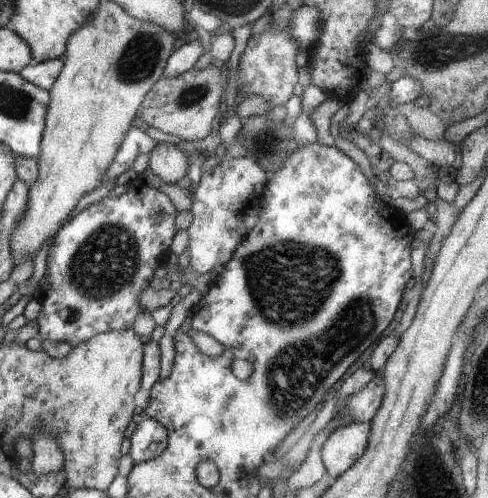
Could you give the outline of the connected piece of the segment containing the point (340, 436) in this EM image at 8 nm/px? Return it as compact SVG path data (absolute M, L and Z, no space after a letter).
M351 423L331 432L321 449L326 474L336 480L365 453L371 424Z

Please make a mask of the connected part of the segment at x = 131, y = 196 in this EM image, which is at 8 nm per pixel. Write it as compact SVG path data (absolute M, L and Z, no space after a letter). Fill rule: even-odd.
M133 182L130 191L121 194L120 196L107 196L99 202L90 204L88 208L81 210L79 214L72 217L72 220L68 221L65 225L60 227L60 230L53 236L52 244L48 248L47 262L46 262L46 289L44 293L40 295L39 301L41 302L41 311L35 320L39 326L40 338L46 340L53 340L54 342L69 342L73 347L82 344L87 340L90 340L94 335L100 333L107 333L108 331L122 332L126 329L132 329L135 323L136 317L141 310L141 304L139 296L141 292L149 286L154 278L154 270L159 266L165 264L165 260L170 253L170 245L172 244L173 236L177 232L177 214L176 206L172 203L172 200L159 189L154 187L148 187L148 185L142 182ZM158 213L161 218L156 221L155 214Z

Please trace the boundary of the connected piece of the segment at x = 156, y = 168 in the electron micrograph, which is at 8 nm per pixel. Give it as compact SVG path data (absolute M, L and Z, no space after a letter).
M161 142L149 152L149 167L162 180L177 184L180 178L187 175L189 161L178 145Z

